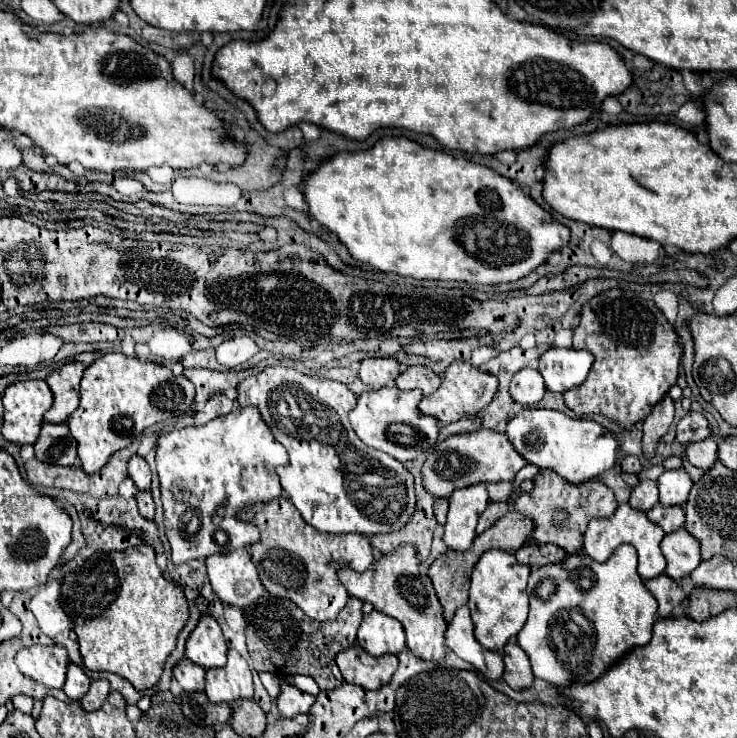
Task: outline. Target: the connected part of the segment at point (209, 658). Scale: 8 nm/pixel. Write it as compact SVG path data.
M203 615L185 645L185 657L203 669L217 669L225 665L227 643L219 623L211 615Z

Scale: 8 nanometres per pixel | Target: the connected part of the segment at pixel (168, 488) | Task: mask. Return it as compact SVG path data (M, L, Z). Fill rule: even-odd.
M257 407L235 409L207 425L161 435L155 459L165 511L165 535L171 543L175 565L257 543L261 539L257 525L239 519L239 513L249 505L265 505L279 499L283 491L275 469L289 463L285 447L273 439ZM221 531L227 533L225 545L219 541Z

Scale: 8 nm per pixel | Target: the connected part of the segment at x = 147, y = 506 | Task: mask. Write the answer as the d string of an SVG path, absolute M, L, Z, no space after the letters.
M139 491L139 493L135 495L135 499L137 499L137 505L139 505L139 513L141 513L145 519L153 521L153 517L155 517L155 503L153 503L151 493L149 493L149 491Z

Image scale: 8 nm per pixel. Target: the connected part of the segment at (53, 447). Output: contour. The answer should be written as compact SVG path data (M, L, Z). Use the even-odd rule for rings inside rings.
M43 423L41 435L33 447L35 457L45 463L71 467L77 461L77 441L65 423Z

